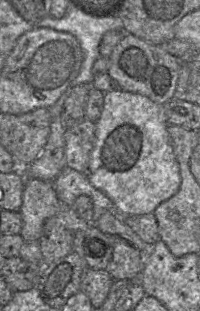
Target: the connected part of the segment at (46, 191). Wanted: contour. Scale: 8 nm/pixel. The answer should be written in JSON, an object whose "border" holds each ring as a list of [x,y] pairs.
{"border":[[[26,178],[20,215],[21,236],[25,241],[39,241],[45,222],[55,217],[61,209],[61,202],[52,181]]]}

